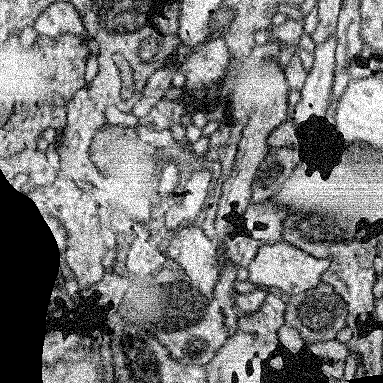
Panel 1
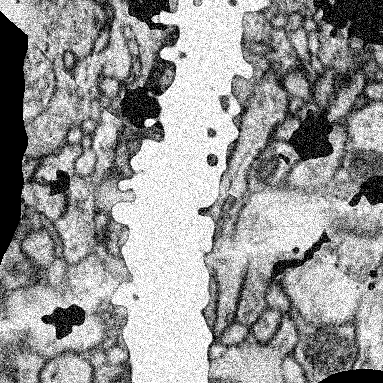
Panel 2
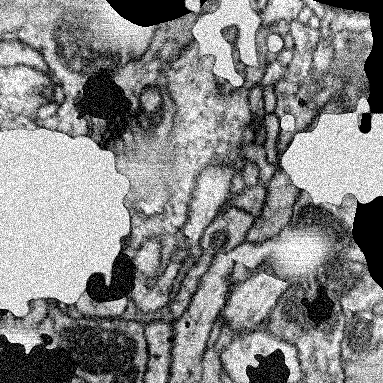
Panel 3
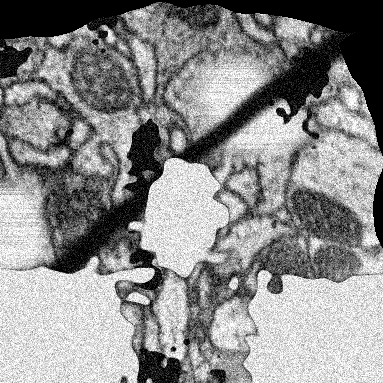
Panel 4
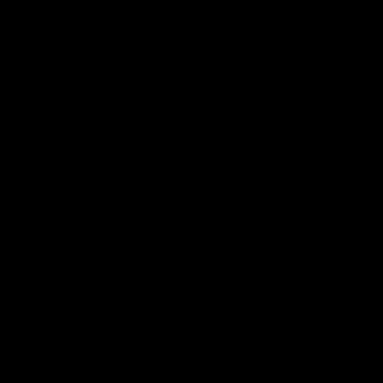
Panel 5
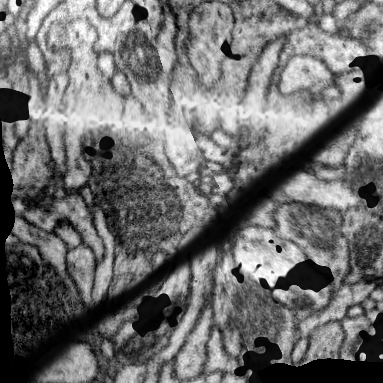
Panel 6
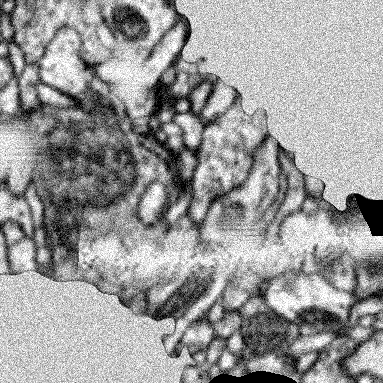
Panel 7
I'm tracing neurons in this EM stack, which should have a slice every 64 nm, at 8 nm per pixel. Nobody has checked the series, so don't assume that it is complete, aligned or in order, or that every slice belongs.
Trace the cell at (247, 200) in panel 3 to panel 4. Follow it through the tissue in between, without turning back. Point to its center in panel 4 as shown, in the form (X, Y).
(247, 185)

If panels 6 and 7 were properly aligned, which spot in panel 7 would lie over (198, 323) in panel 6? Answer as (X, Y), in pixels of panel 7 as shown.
(208, 302)

